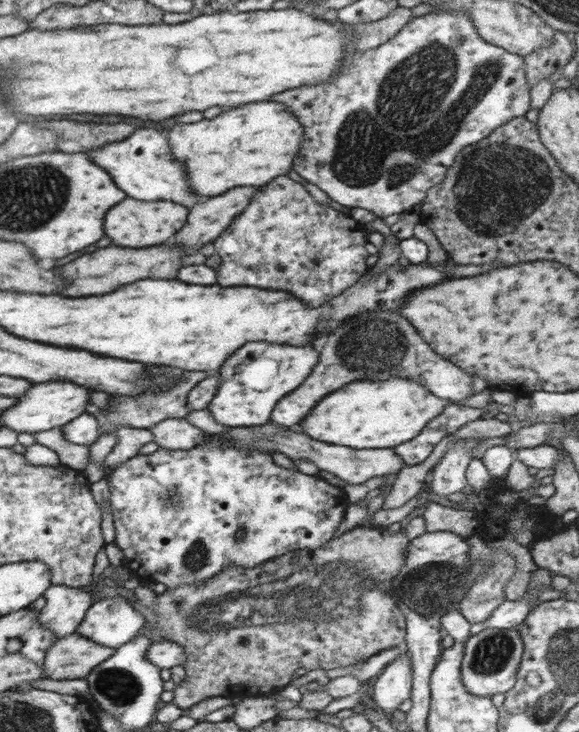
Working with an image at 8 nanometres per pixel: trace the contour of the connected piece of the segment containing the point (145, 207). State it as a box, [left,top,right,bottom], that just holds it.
[105,198,187,248]

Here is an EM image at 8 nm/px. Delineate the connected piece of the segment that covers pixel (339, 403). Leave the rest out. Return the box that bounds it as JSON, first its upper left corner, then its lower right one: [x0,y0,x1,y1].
[301,376,491,449]

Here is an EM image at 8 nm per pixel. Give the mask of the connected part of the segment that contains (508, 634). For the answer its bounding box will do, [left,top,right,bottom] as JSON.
[459,628,522,697]

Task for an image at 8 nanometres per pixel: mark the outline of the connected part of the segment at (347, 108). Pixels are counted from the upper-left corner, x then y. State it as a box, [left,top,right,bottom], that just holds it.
[273,11,530,218]

